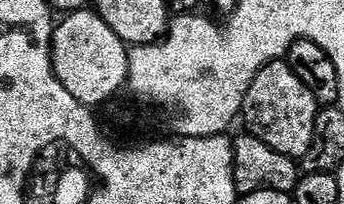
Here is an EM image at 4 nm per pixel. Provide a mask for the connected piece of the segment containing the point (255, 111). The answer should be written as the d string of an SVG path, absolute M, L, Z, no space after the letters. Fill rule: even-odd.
M286 59L275 60L261 69L257 78L253 78L245 94L241 124L247 127L244 129L250 135L265 142L265 146L277 150L277 154L285 154L290 160L302 162L305 154L309 154L309 145L313 143L313 122L317 122L320 107L309 86L293 74Z

